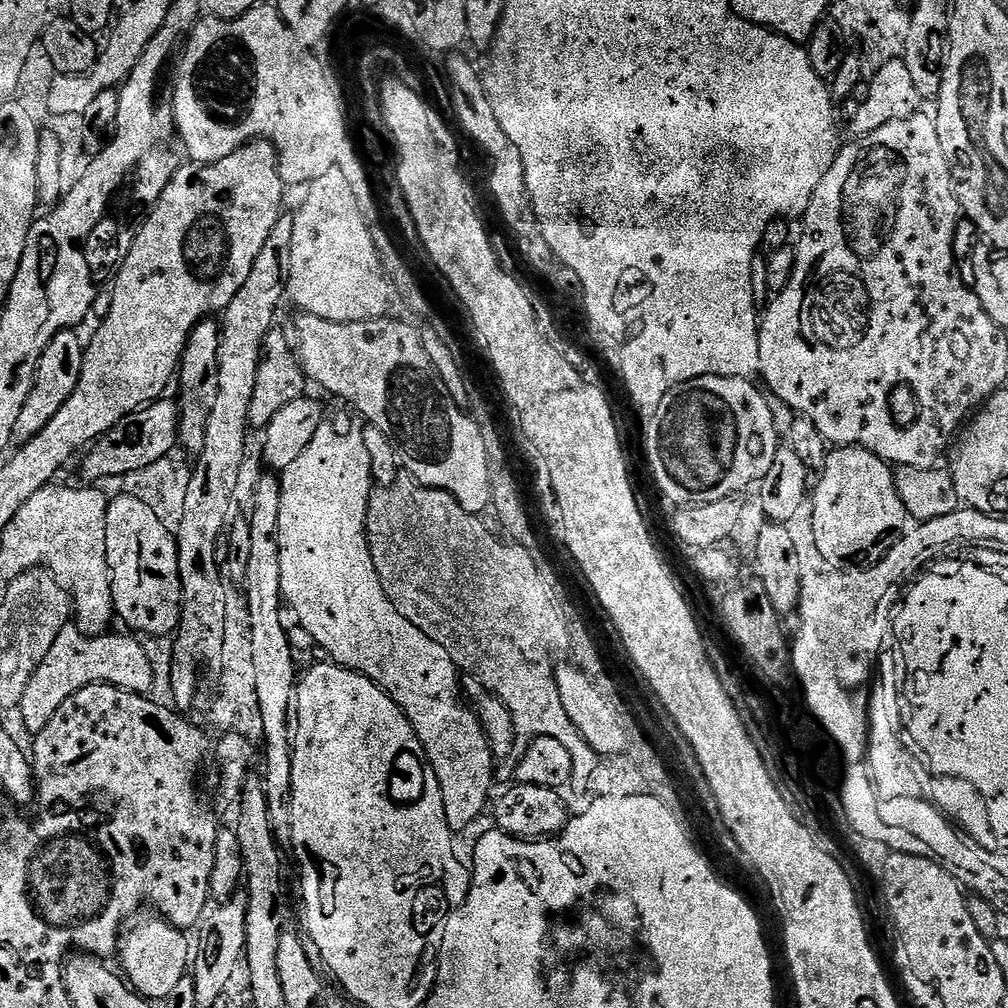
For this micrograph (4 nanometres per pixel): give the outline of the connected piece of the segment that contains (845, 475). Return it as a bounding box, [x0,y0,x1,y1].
[810,446,910,562]

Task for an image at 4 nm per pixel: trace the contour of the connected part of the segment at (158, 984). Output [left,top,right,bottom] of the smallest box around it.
[123,920,190,1000]

